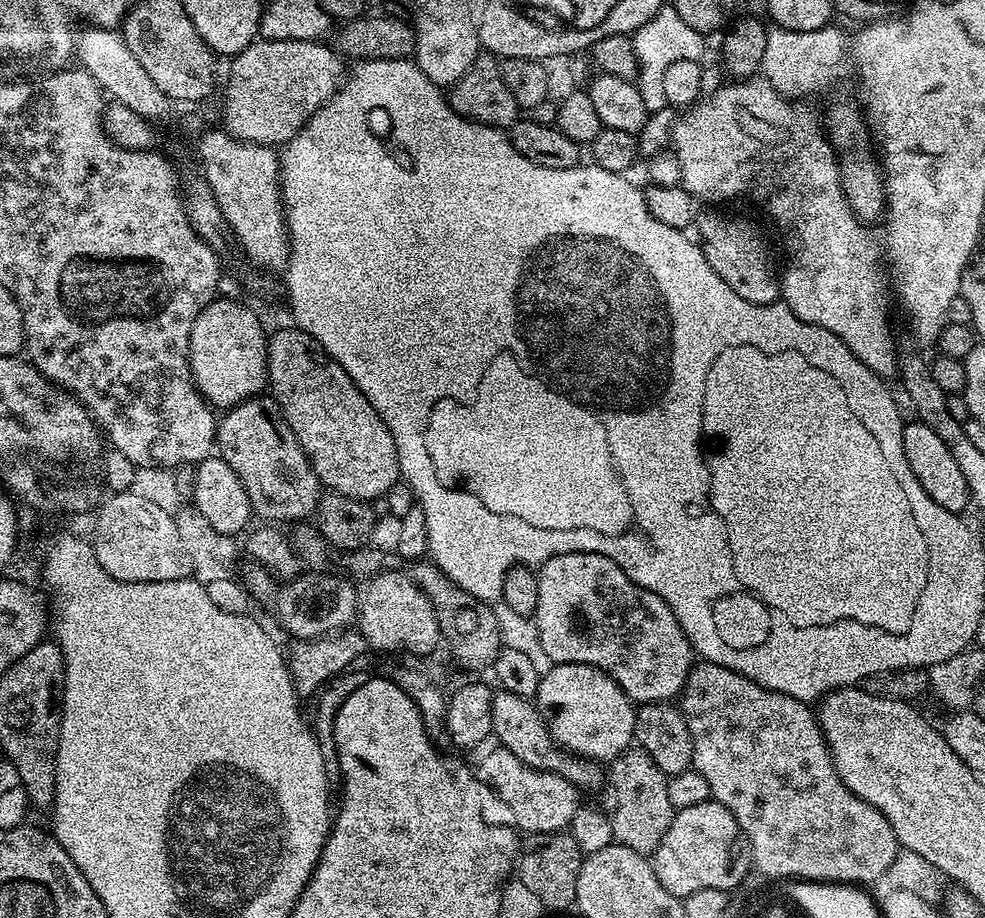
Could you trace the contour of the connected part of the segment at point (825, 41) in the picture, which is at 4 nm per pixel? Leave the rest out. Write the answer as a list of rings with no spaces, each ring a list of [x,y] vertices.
[[[829,26],[813,32],[791,32],[785,28],[769,27],[766,34],[766,50],[760,67],[763,79],[789,98],[808,98],[823,88],[828,88],[840,76],[844,64],[844,36]]]

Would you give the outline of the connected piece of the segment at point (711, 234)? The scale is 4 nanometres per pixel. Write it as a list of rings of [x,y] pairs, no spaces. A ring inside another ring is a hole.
[[[704,210],[694,221],[695,231],[700,231],[698,243],[704,251],[710,270],[751,304],[775,304],[781,299],[780,282],[777,269],[772,269],[772,260],[768,257],[768,248],[760,237],[760,232],[748,220],[739,220],[736,216],[723,216],[720,210]]]

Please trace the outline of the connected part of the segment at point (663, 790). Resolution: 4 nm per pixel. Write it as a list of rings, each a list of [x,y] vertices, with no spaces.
[[[635,746],[616,756],[609,768],[608,780],[614,784],[616,794],[616,806],[610,816],[613,841],[651,857],[658,850],[676,813],[669,798],[668,776],[662,774],[650,754]]]

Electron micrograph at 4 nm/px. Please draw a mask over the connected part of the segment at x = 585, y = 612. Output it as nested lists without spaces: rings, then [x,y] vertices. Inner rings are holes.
[[[593,552],[558,554],[538,568],[538,606],[535,622],[542,649],[554,664],[589,664],[602,669],[637,705],[675,701],[692,672],[694,653],[688,635],[678,626],[674,610],[642,586],[630,582],[613,560]]]

